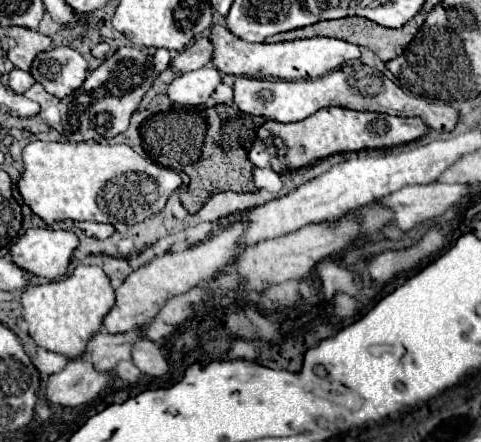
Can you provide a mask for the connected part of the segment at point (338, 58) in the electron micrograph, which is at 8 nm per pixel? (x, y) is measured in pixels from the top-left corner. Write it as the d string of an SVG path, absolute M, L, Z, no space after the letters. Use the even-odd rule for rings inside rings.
M213 26L211 36L213 44L213 64L223 74L233 76L265 76L265 78L281 78L281 80L299 80L299 78L321 78L323 74L339 68L343 62L351 62L361 58L363 48L349 44L339 38L307 38L293 42L275 42L275 44L251 44L235 34L231 34L225 26Z

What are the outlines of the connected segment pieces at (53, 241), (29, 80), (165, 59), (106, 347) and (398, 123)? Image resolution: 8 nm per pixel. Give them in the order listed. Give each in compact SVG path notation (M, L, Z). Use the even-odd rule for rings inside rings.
M29 228L9 246L9 256L21 270L55 280L67 272L69 258L77 244L79 240L73 232Z
M13 70L11 74L9 74L9 88L11 90L15 90L17 94L23 94L27 88L31 88L33 86L33 76L29 74L29 72L23 72L23 70Z
M159 48L159 50L155 52L155 56L153 56L153 64L155 64L155 68L157 68L159 72L165 72L165 70L169 68L169 62L171 62L171 54L169 54L169 50Z
M101 330L87 342L85 358L91 360L97 372L113 372L117 362L131 358L131 346L135 338L137 338L137 330L117 336L111 336Z
M321 108L299 122L265 122L257 130L257 138L251 144L247 156L253 166L283 172L285 168L297 170L339 152L357 152L367 148L391 148L397 144L407 144L421 138L423 134L427 134L427 124L421 118L399 118L389 114L355 112L345 108Z

